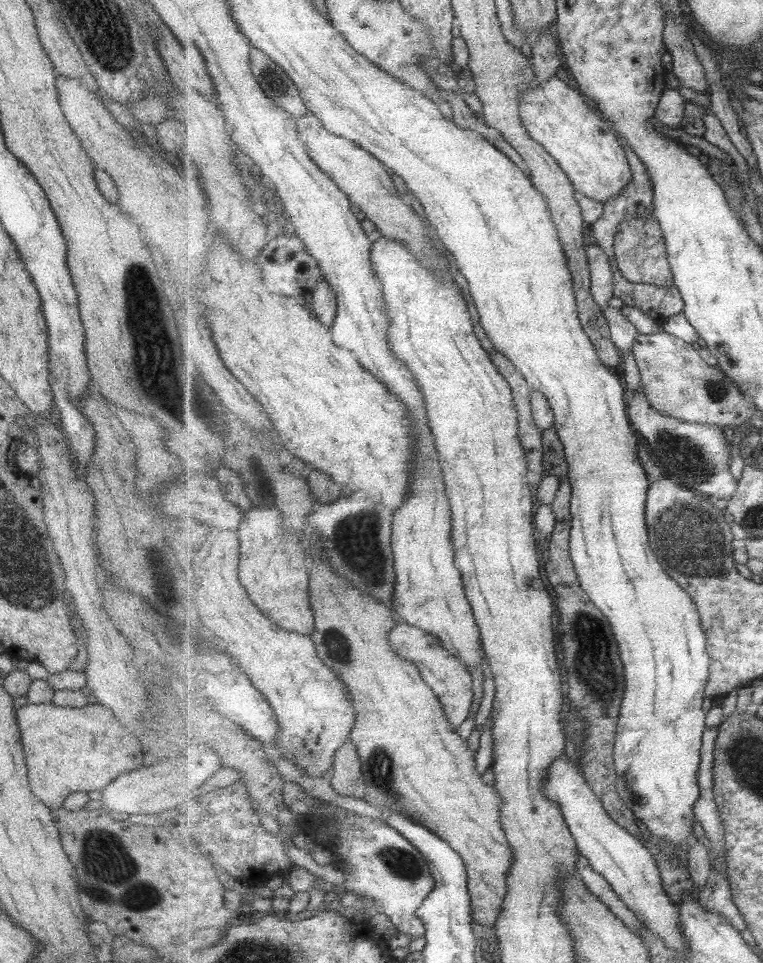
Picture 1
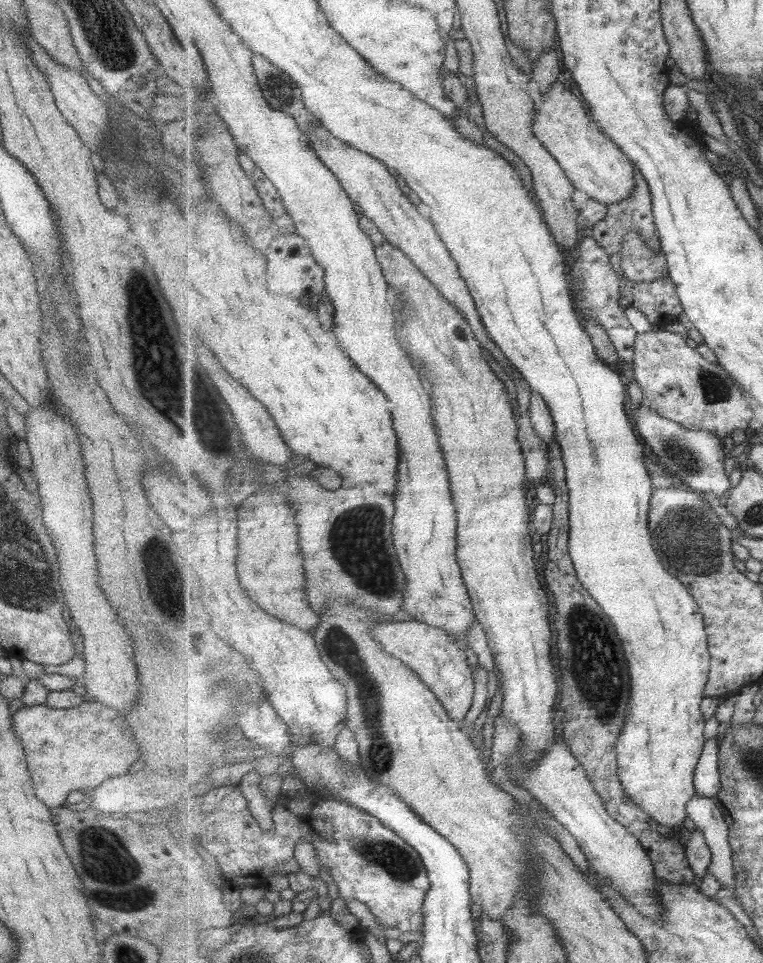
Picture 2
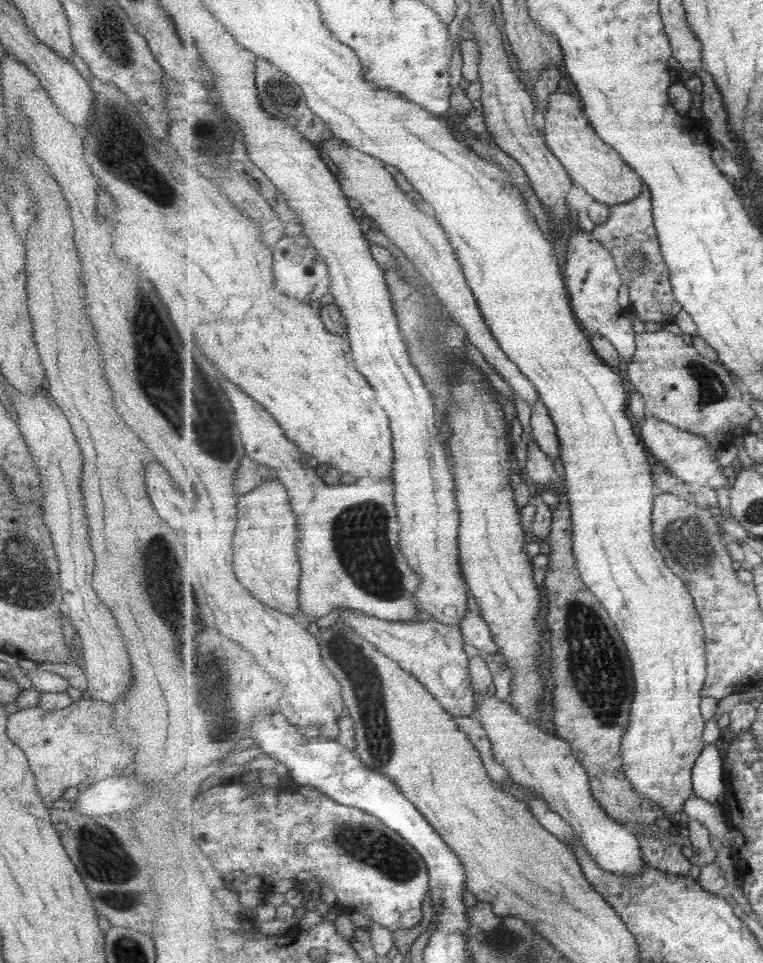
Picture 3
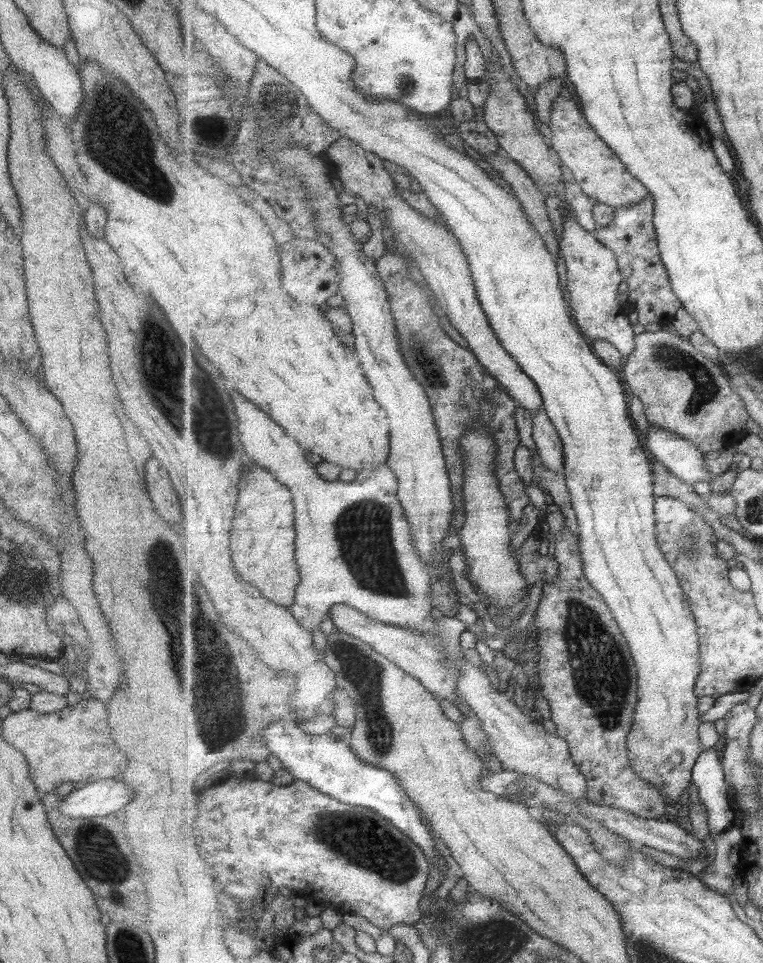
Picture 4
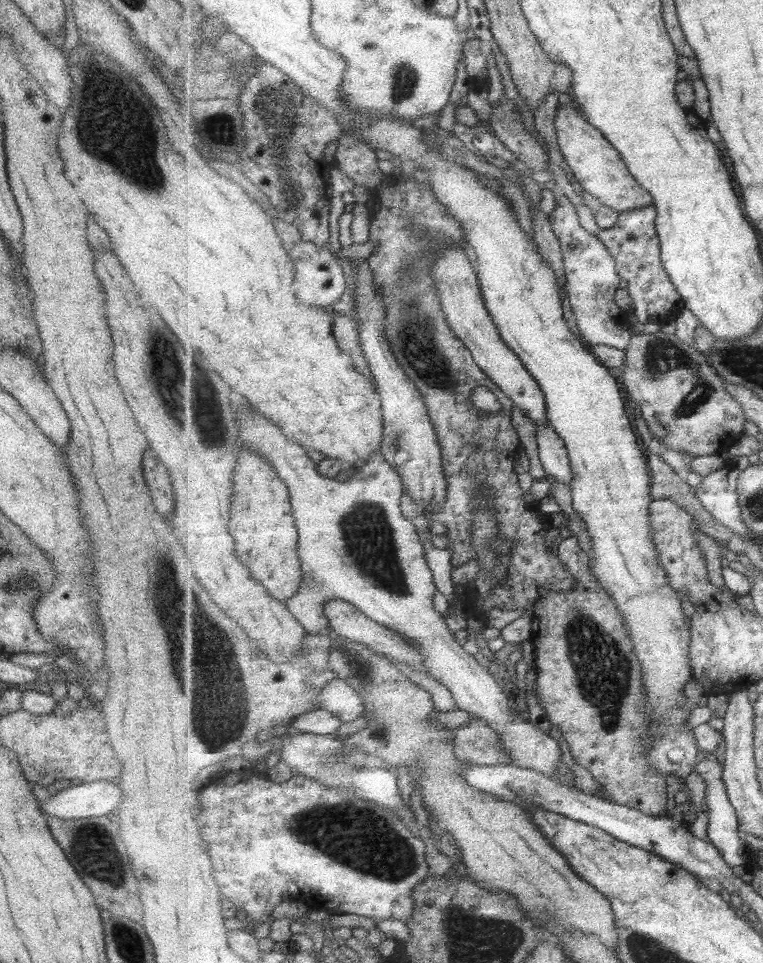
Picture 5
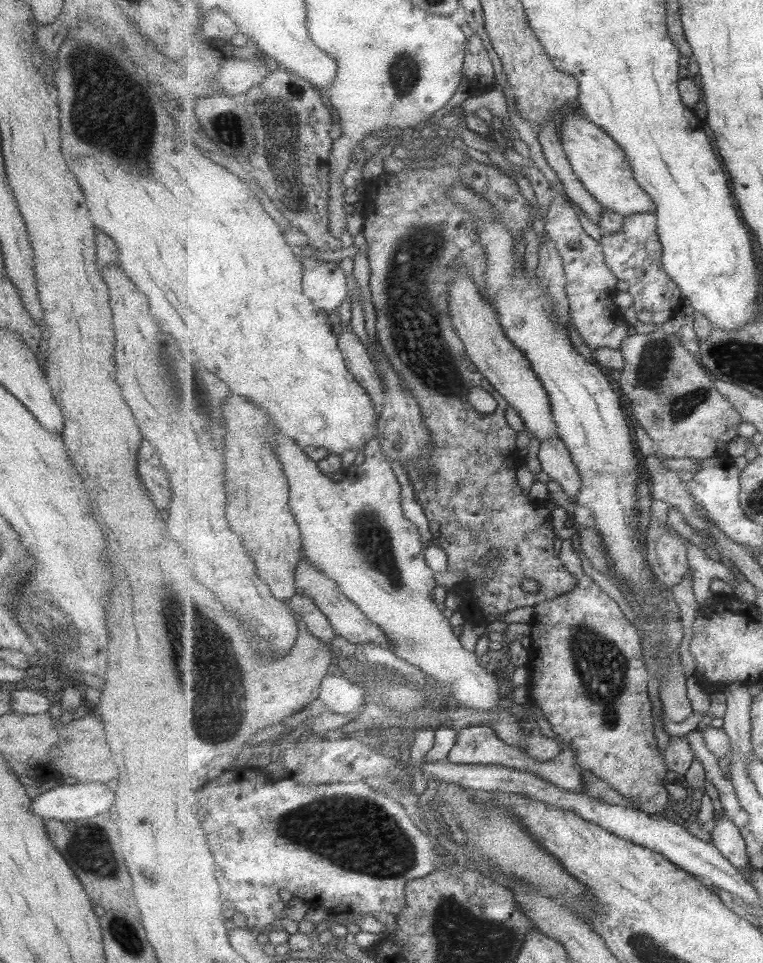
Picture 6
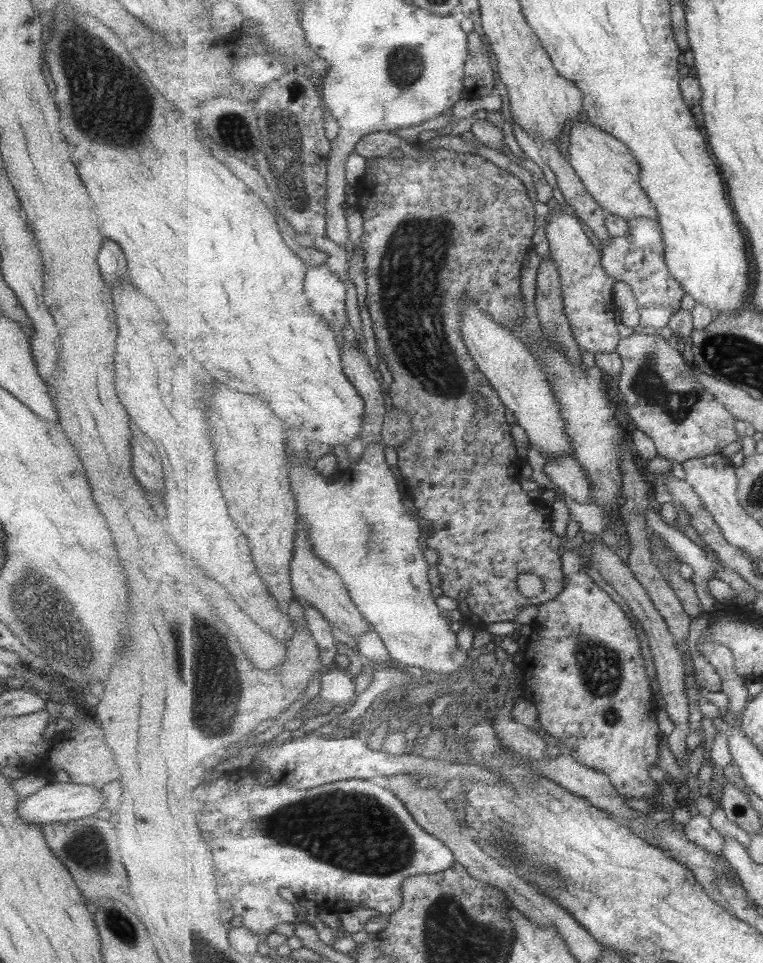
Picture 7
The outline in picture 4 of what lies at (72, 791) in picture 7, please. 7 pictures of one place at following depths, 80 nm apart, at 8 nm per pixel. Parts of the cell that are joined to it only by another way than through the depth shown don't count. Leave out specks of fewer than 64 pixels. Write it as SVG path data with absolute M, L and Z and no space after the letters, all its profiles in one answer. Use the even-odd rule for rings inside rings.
M97 780L63 797L57 810L68 818L119 816L117 810L125 808L129 800L131 790L123 782Z

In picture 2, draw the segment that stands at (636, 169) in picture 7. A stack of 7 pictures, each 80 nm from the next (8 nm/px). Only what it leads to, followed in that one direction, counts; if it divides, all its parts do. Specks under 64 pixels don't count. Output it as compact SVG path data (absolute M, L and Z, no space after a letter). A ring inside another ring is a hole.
M559 81L542 95L542 105L534 118L534 131L566 170L575 188L584 191L590 199L609 205L619 203L635 192L638 182L630 158L594 121L590 109Z

